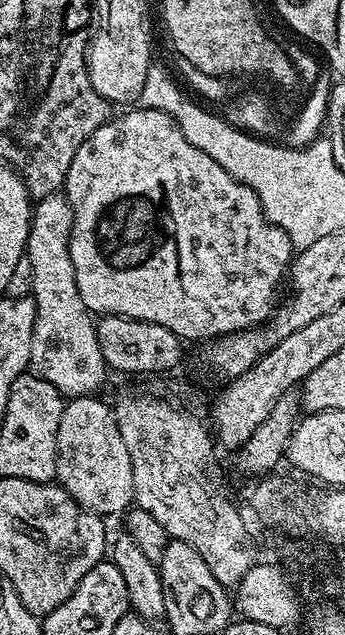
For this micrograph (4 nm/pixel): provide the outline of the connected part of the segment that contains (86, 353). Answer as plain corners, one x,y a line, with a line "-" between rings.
65,191
53,192
48,198
37,201
32,208
25,254
32,262
31,293
36,306
30,368
52,382
66,398
95,395
108,375
95,317
84,306
80,290
76,290
76,270
72,270
70,253
73,217

